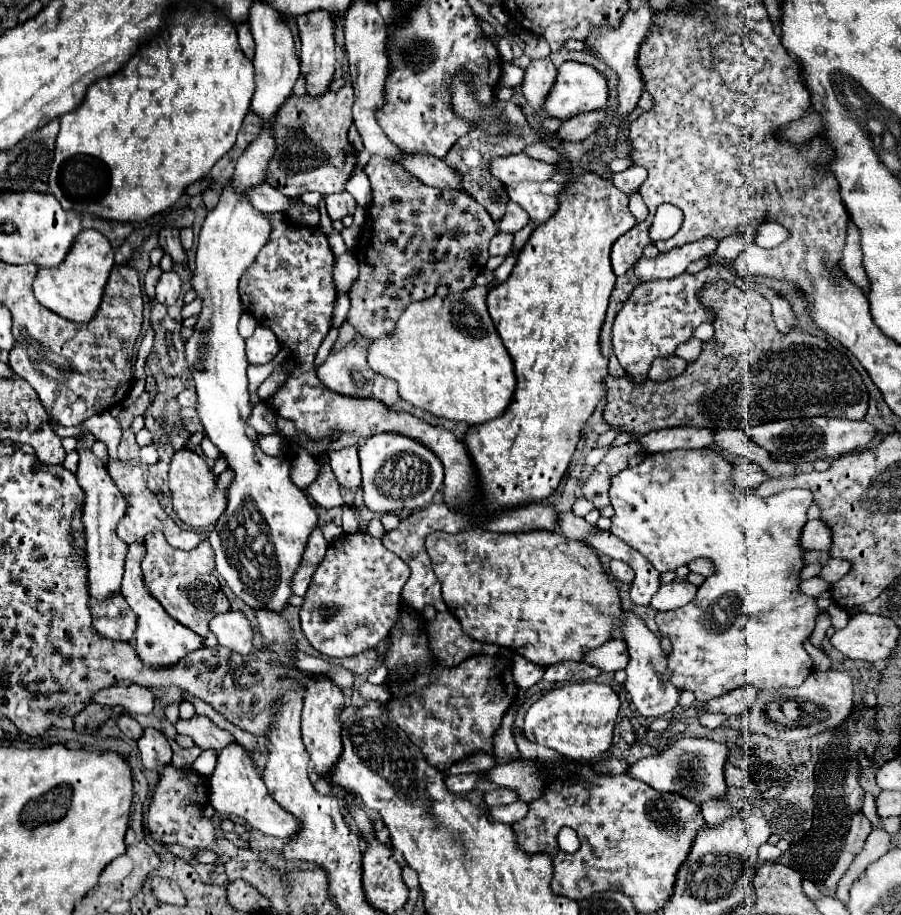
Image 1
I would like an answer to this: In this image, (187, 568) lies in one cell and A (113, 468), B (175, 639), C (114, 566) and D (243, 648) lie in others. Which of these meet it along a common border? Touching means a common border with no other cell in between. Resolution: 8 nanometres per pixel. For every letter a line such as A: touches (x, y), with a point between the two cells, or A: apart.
A: touches (169, 543)
B: touches (158, 600)
C: apart
D: touches (216, 616)

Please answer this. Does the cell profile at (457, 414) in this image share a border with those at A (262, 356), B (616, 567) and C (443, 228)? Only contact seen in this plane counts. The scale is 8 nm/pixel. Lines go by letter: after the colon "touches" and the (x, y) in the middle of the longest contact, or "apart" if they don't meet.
A: apart
B: apart
C: touches (420, 300)

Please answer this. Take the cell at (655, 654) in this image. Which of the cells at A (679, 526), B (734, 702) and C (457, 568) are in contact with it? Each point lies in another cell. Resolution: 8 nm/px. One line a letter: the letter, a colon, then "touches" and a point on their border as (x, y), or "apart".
A: touches (670, 674)
B: apart
C: touches (619, 617)

